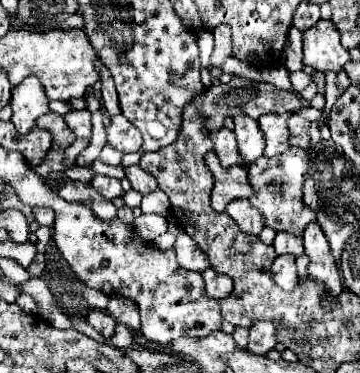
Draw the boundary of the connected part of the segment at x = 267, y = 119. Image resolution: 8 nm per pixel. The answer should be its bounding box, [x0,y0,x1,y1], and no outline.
[258,115,290,157]

